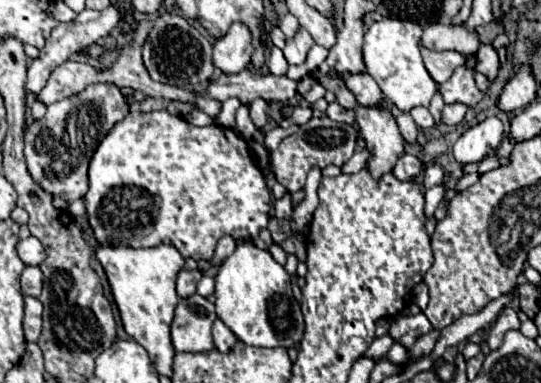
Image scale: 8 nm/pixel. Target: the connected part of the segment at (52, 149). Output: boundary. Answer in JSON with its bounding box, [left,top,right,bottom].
[24,82,130,202]

